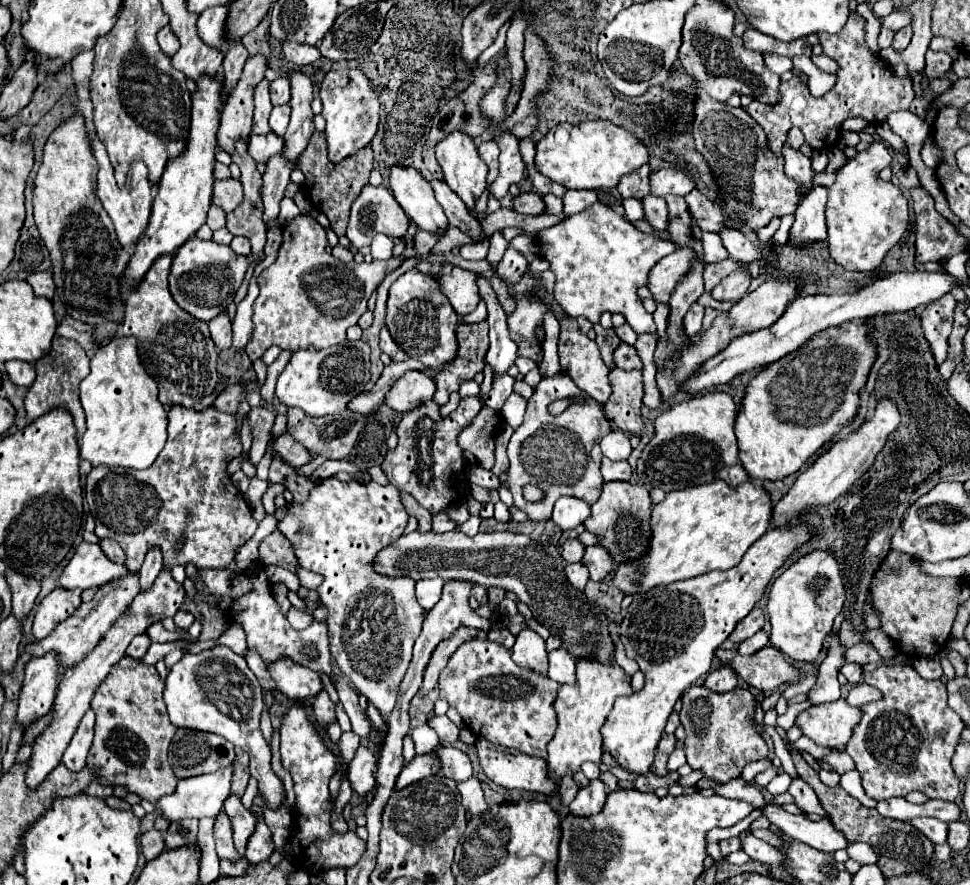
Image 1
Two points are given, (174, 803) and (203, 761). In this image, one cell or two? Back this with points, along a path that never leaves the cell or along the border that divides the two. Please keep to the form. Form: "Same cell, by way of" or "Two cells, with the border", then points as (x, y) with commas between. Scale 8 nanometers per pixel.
Two cells, with the border (178, 779), (189, 779), (195, 776), (215, 773), (221, 768), (233, 765)

